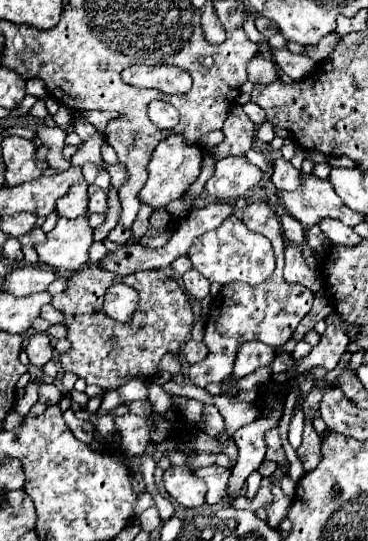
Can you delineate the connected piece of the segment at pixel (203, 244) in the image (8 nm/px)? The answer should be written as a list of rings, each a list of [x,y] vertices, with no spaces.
[[[230,215],[216,231],[200,235],[188,249],[188,257],[194,269],[198,269],[210,283],[218,285],[226,285],[232,281],[260,285],[274,271],[274,253],[268,239],[244,227],[242,219],[236,215]]]

